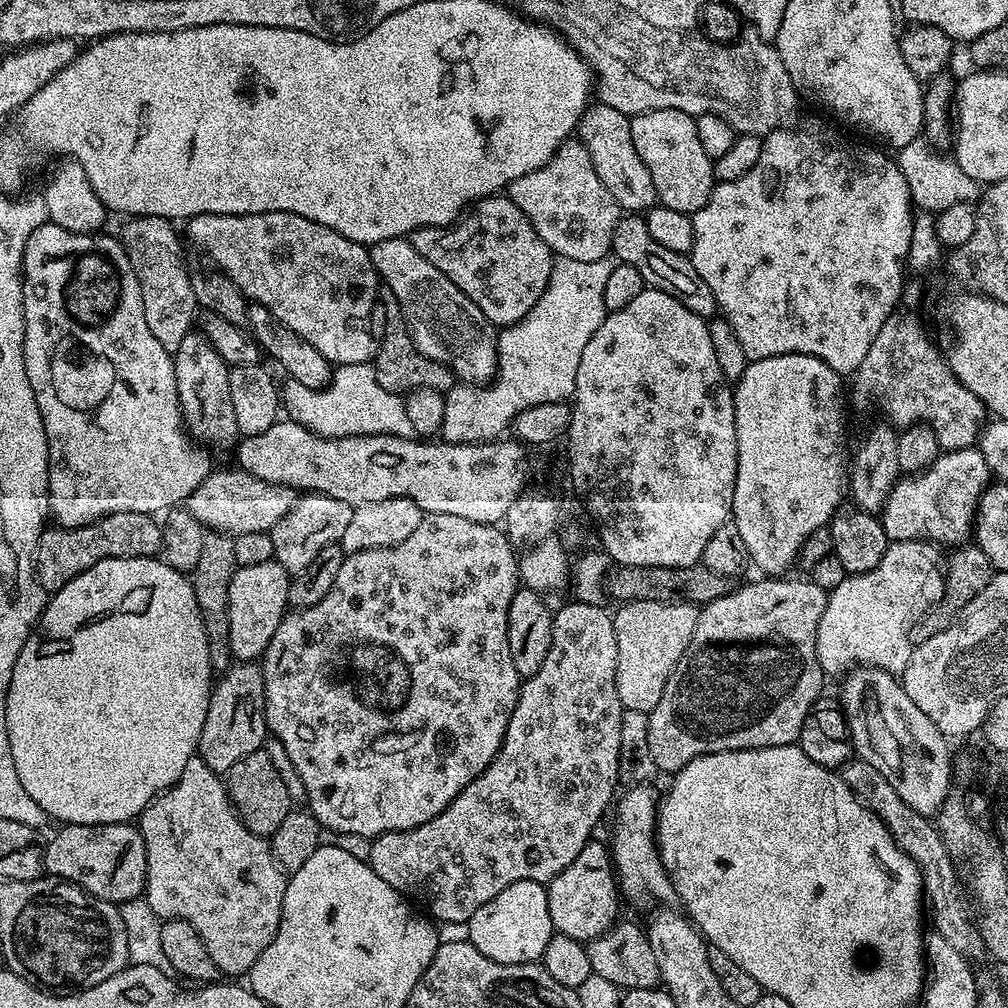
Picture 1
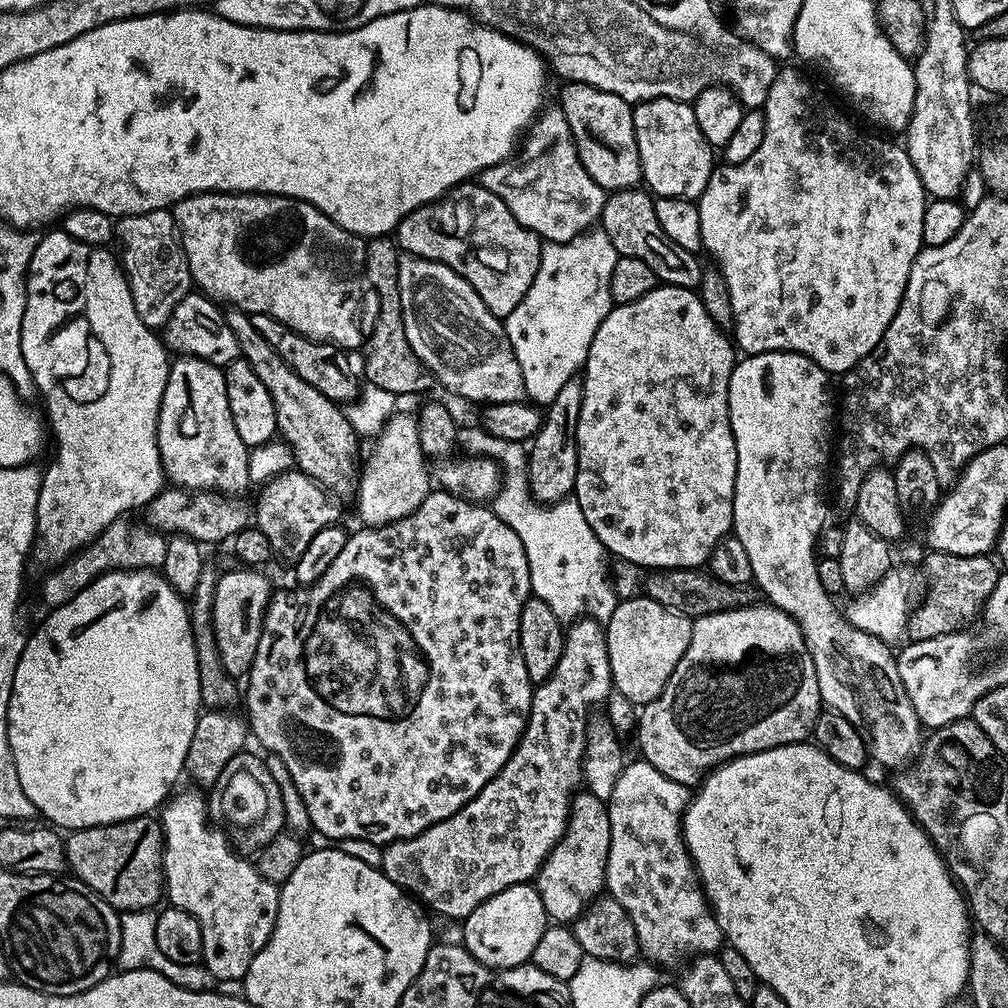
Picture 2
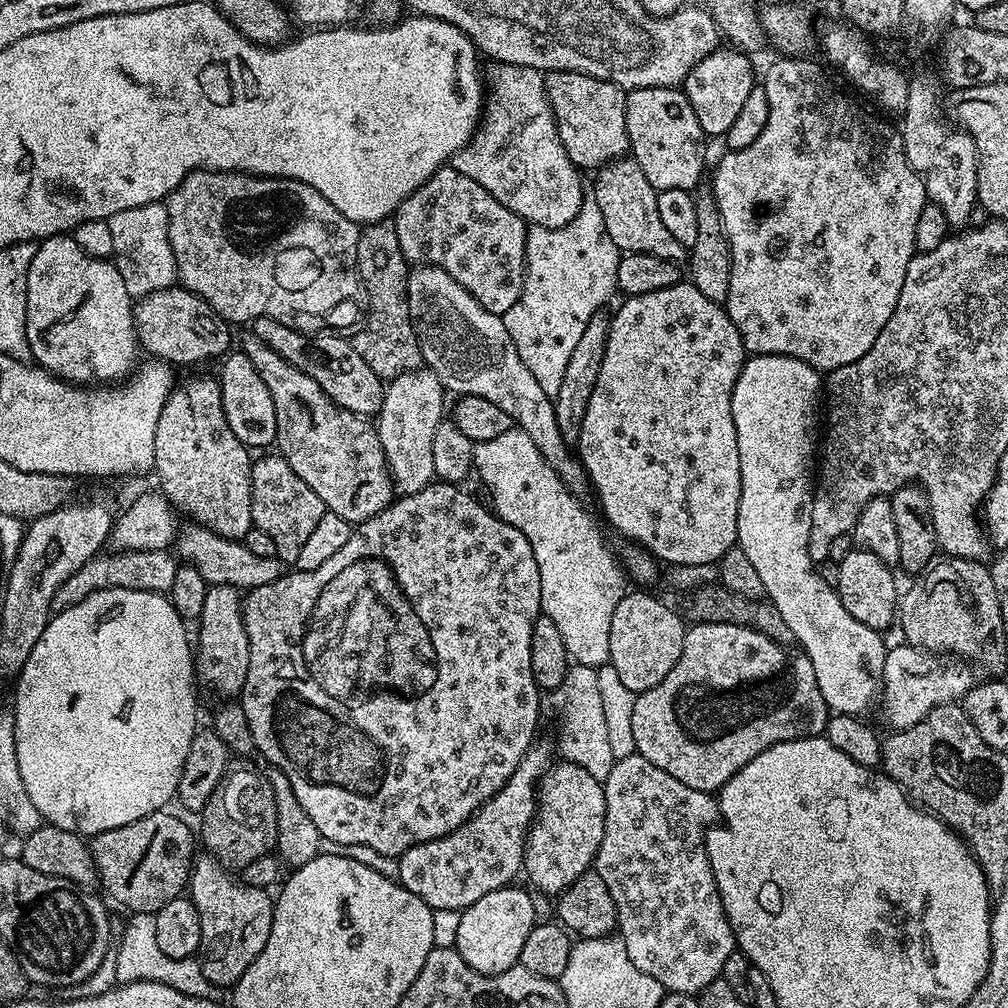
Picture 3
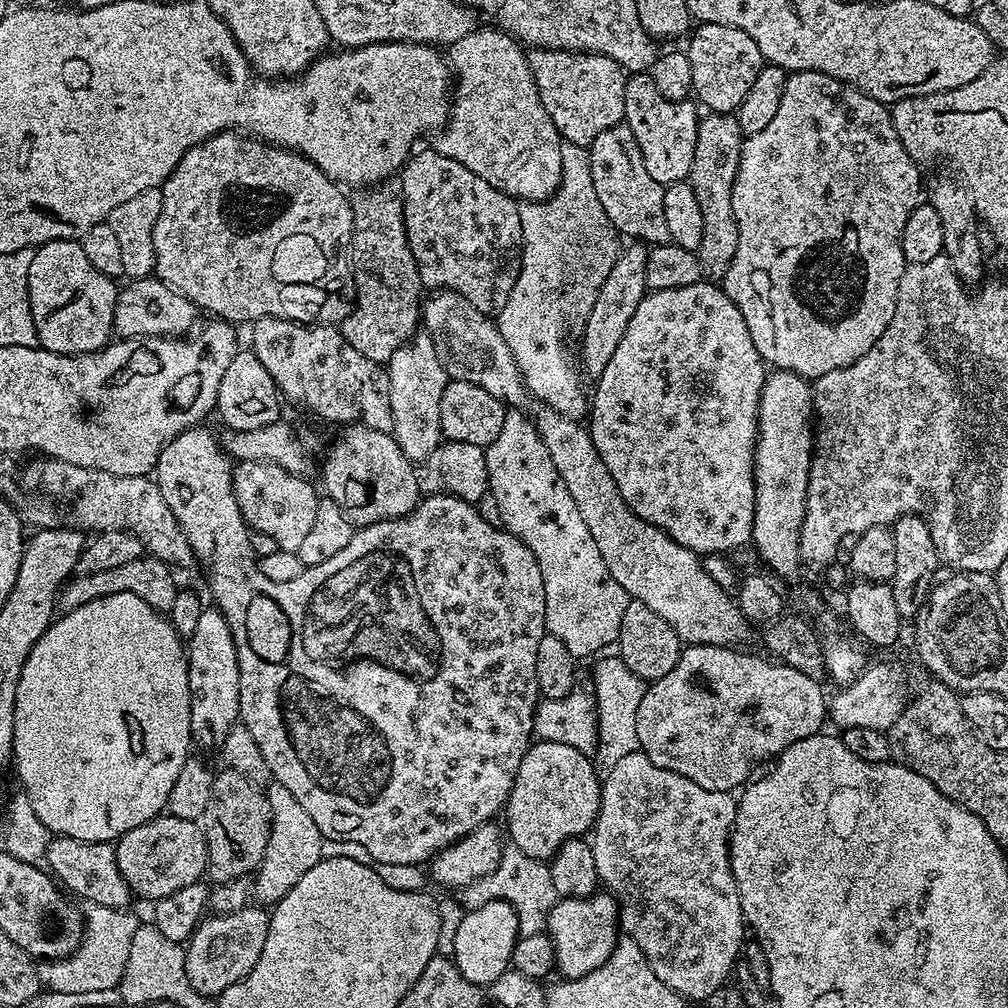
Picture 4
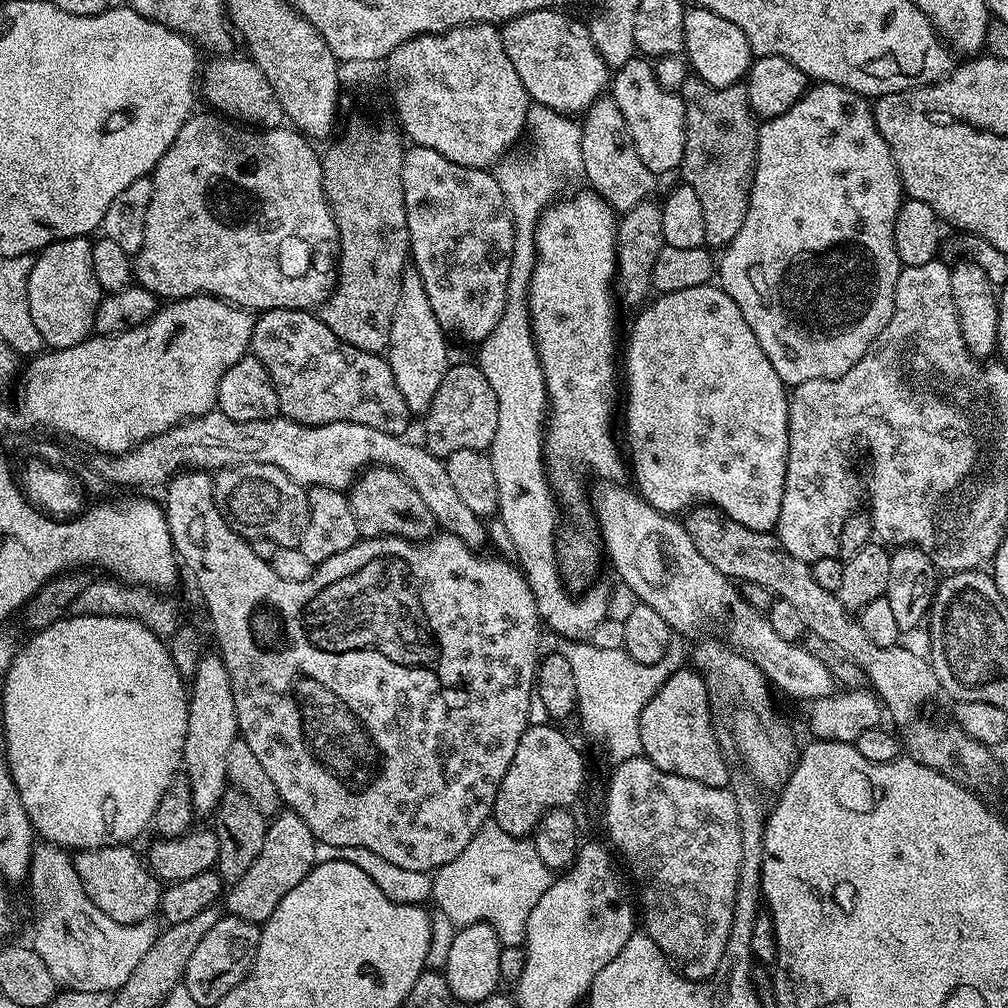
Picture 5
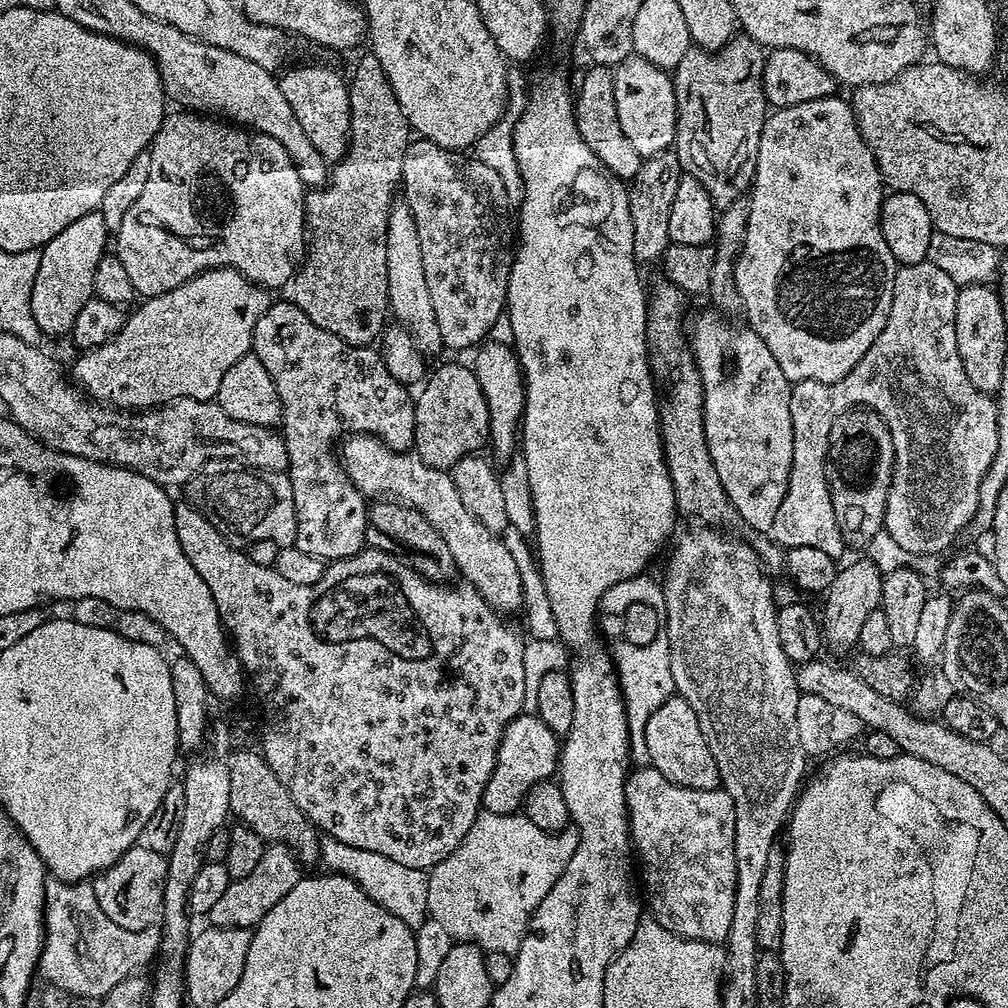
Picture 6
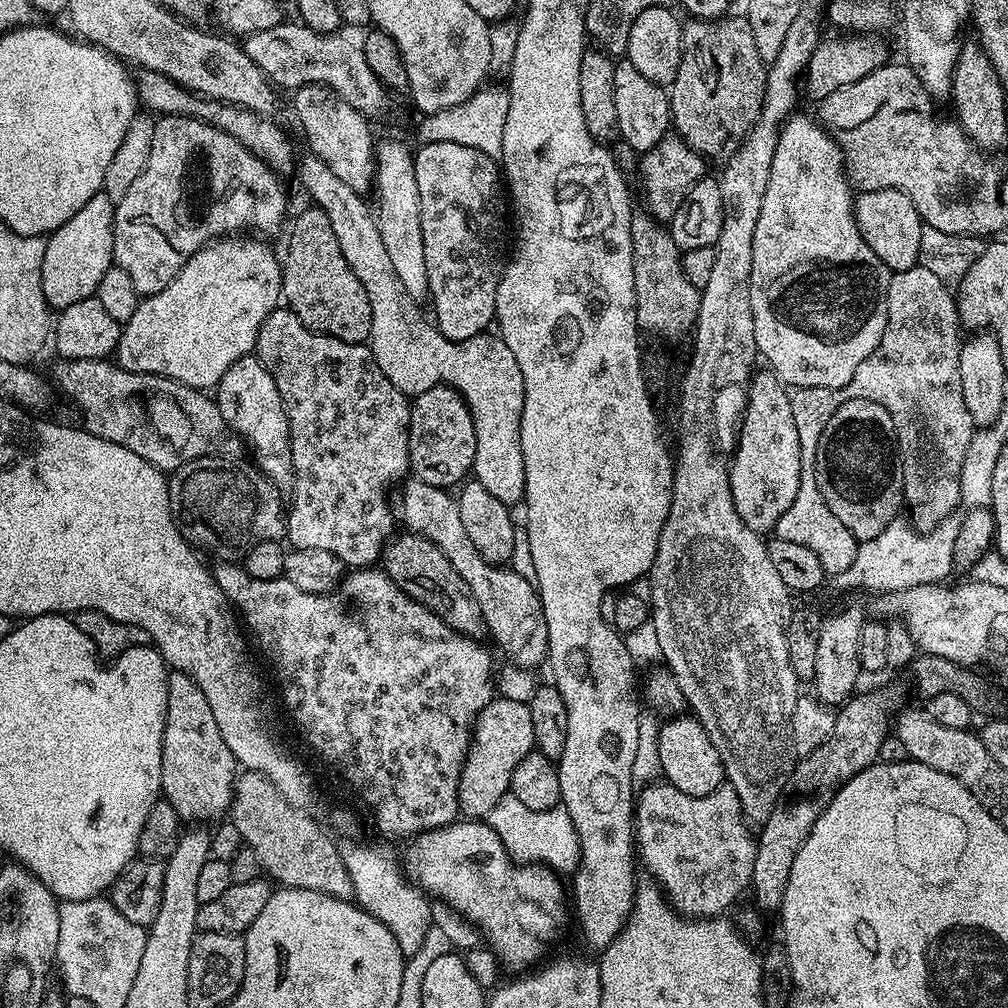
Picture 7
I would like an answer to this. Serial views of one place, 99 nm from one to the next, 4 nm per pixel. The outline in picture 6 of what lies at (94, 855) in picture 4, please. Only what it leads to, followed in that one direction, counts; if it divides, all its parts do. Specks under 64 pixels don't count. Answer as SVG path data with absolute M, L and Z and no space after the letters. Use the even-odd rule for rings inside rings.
M134 846L118 858L103 872L95 873L91 881L94 898L98 898L98 906L102 906L102 914L110 918L110 922L122 926L122 930L146 930L146 926L156 924L162 916L162 898L166 886L166 870L168 857L154 854L154 850Z

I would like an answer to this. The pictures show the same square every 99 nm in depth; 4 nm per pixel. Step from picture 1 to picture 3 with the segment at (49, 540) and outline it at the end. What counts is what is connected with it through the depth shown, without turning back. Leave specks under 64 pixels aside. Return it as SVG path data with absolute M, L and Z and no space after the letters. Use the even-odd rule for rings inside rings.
M108 550L93 556L90 562L86 562L86 566L82 566L82 570L74 570L74 574L70 574L70 578L66 578L62 586L58 586L52 599L52 607L56 610L69 608L82 602L82 598L90 598L90 594L98 590L111 588L168 594L172 591L177 567L177 557L168 550L138 550L137 552Z

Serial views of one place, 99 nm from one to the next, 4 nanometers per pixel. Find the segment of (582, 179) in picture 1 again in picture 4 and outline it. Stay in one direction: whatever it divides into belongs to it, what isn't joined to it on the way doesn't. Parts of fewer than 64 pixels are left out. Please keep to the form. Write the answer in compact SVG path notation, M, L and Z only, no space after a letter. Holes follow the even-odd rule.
M495 27L483 28L447 45L446 59L454 77L454 95L450 100L447 125L439 129L435 137L435 151L446 158L454 158L454 162L462 162L466 170L474 170L478 178L486 178L490 186L517 201L547 200L555 194L562 176L562 139L539 98L525 49L507 32Z

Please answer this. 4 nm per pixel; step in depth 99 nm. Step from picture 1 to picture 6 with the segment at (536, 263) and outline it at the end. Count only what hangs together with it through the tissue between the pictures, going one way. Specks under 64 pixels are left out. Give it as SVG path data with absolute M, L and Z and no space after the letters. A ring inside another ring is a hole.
M416 138L409 143L404 159L402 194L406 196L406 203L418 226L426 287L430 289L430 303L434 305L434 318L438 318L444 348L475 349L489 339L495 324L501 323L508 302L508 283L514 259L514 220L508 217L510 201L506 186L502 186L502 178L498 178L495 170L486 166L486 162L477 160L475 155Z

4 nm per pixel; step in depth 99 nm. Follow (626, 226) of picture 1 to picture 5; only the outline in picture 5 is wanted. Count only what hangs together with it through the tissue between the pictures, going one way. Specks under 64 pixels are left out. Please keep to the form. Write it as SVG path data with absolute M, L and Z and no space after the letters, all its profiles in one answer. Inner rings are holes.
M611 95L600 96L583 113L582 120L584 125L580 128L580 136L578 132L578 147L582 150L583 175L588 176L592 183L589 184L591 191L604 197L617 214L634 210L634 206L653 195L651 192L656 188L657 177L646 170L642 158L638 158L634 138L630 138L630 126L626 126L626 118L622 118L618 102Z

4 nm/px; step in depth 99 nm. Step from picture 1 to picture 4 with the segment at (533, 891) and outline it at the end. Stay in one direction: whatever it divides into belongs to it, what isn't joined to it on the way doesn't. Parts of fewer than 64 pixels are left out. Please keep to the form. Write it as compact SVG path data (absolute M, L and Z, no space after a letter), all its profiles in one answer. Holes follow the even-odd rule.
M505 900L486 902L482 906L469 908L465 911L458 925L458 932L454 937L454 950L450 959L456 963L462 978L466 978L466 982L489 984L497 980L503 972L509 971L512 955L514 954L514 946L522 932L522 929L520 929L520 916L516 912L519 912L517 905Z

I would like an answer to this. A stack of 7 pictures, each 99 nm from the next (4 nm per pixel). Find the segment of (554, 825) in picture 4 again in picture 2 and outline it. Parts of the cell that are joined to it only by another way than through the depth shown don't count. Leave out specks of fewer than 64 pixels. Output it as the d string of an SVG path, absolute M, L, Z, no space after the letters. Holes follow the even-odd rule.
M577 791L568 809L568 828L534 877L534 887L542 898L542 906L546 906L549 921L567 925L578 919L601 895L605 887L604 871L609 850L610 818L605 801L599 800L590 791Z

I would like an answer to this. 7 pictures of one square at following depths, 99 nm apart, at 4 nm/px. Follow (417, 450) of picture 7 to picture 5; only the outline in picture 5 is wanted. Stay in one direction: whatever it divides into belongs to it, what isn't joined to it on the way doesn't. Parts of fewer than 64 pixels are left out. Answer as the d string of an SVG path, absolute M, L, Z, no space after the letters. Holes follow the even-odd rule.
M453 363L442 378L442 386L438 386L438 394L434 394L422 420L422 443L436 456L446 458L454 454L454 450L483 452L497 443L498 398L494 394L494 386L490 386L486 374L482 374L475 363Z

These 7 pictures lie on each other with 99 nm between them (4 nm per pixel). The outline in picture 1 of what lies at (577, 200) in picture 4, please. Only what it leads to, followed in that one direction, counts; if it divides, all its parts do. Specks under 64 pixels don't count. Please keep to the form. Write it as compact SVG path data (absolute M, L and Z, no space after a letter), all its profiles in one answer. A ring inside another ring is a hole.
M608 256L594 262L560 258L553 263L542 298L528 315L517 324L507 325L496 337L496 375L487 385L488 397L484 400L490 419L512 422L530 406L571 397L582 350L606 315L606 278L610 278L612 265Z

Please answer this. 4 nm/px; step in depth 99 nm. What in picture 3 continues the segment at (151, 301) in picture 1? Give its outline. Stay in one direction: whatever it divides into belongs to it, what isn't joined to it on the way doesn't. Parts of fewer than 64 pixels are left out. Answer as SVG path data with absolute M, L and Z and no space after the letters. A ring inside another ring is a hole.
M167 203L130 206L130 210L118 210L118 214L111 216L107 222L114 238L114 263L126 282L128 293L134 298L149 296L177 283L174 250L168 233Z

